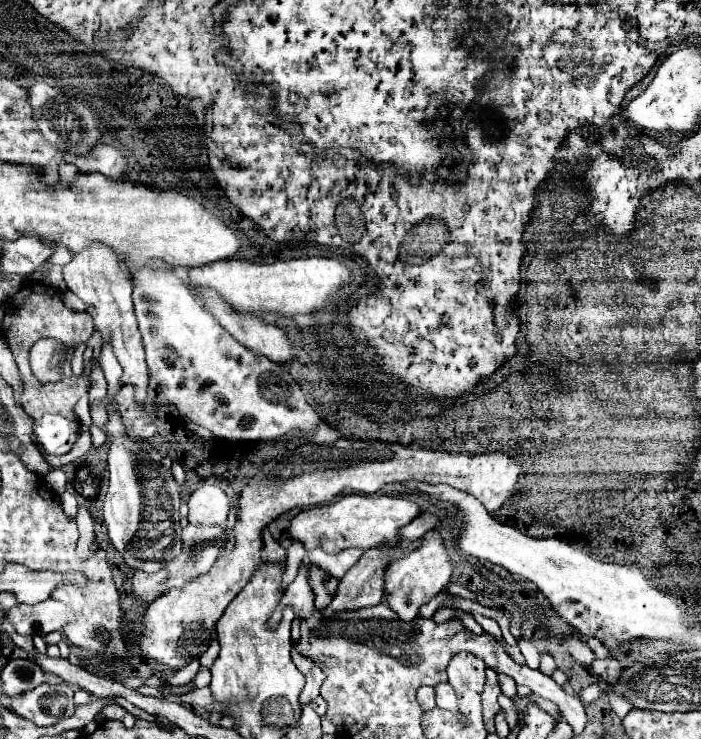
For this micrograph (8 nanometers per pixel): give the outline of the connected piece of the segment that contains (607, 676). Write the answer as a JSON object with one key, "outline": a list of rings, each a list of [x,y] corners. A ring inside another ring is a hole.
{"outline":[[[595,659],[595,665],[591,665],[591,669],[593,669],[593,673],[597,673],[601,679],[605,679],[609,683],[617,681],[619,671],[621,671],[621,667],[615,659]]]}

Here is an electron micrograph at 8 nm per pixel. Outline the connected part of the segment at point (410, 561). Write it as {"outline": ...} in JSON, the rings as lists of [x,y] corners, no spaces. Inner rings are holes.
{"outline":[[[433,529],[423,537],[423,545],[419,549],[411,551],[405,559],[389,563],[385,571],[385,591],[389,597],[385,597],[385,601],[403,621],[413,621],[419,613],[419,607],[429,603],[449,583],[451,573],[453,565],[443,539],[443,529]]]}

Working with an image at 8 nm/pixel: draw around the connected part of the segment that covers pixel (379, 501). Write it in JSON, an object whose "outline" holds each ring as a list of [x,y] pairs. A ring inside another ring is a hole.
{"outline":[[[351,493],[351,495],[343,495],[335,503],[317,505],[299,511],[291,521],[289,537],[301,541],[307,549],[315,549],[321,545],[323,551],[327,553],[339,553],[341,549],[347,547],[375,549],[383,545],[397,545],[399,529],[411,523],[419,513],[421,513],[419,505],[405,497]]]}

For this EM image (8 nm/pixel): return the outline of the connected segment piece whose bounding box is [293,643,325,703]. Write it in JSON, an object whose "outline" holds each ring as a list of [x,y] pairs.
{"outline":[[[293,643],[293,663],[305,677],[305,687],[303,687],[299,699],[301,699],[301,703],[311,703],[319,695],[319,687],[325,679],[325,673],[317,661],[313,661],[297,651],[297,643]]]}

